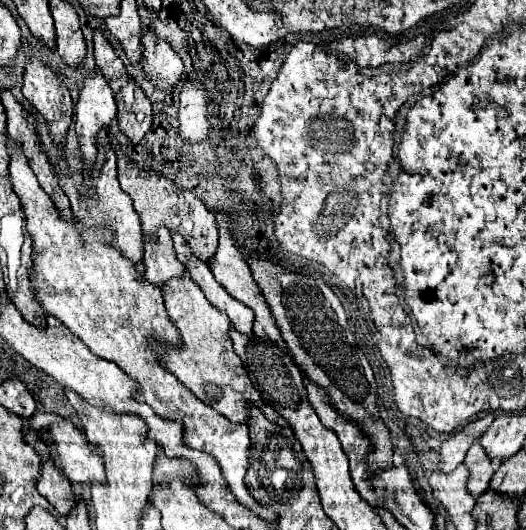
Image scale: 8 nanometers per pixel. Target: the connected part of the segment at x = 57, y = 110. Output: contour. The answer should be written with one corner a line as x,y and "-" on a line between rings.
29,57
23,77
23,95
43,115
53,145
61,151
73,115
69,89
65,89
61,79
37,57

